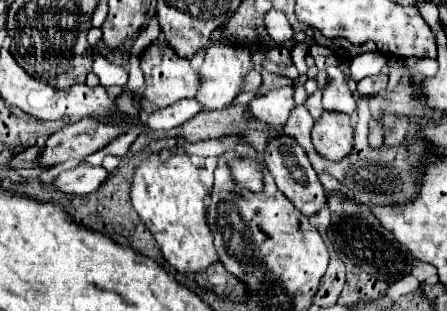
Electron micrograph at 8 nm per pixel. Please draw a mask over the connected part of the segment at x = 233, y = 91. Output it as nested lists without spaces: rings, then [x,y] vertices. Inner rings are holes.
[[[217,33],[211,39],[211,45],[205,51],[205,61],[199,69],[201,75],[201,87],[195,95],[195,99],[199,101],[201,109],[205,111],[223,111],[227,107],[233,105],[233,99],[241,93],[243,89],[243,79],[245,75],[253,69],[251,63],[251,51],[249,47],[241,47],[235,43],[229,43],[225,39],[221,39]]]

